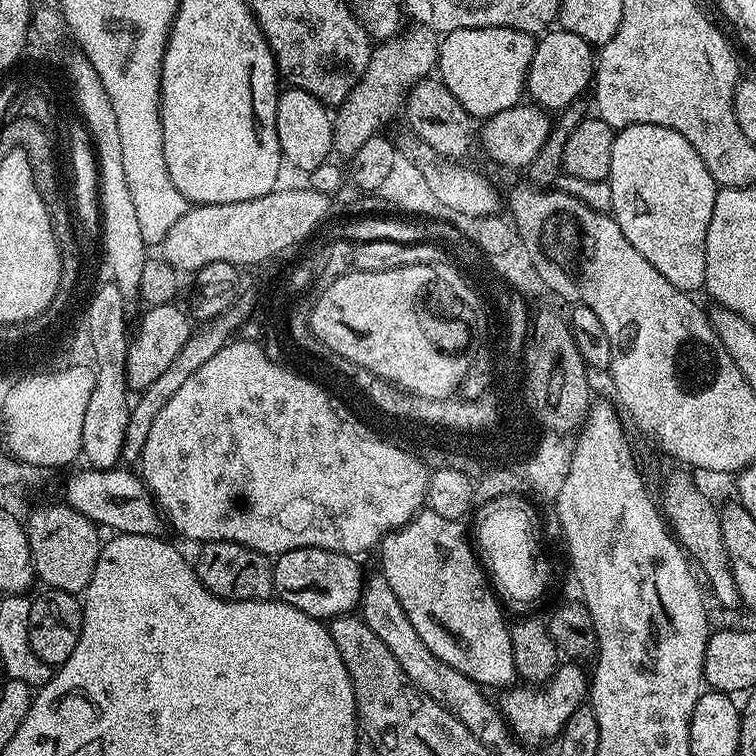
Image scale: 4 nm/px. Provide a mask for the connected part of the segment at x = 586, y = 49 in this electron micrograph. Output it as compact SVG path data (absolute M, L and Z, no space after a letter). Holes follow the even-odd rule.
M549 30L536 40L534 58L528 67L527 95L540 108L559 110L568 104L577 103L580 95L589 91L594 79L594 48L578 34L563 30ZM553 108L553 109L552 109Z

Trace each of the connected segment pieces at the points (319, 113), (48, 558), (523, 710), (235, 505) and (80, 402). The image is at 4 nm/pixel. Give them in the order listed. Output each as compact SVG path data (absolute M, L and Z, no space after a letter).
M285 87L276 97L276 129L278 146L285 165L304 174L318 170L318 166L329 163L334 152L333 113L329 105L323 104L314 94L301 88Z
M63 502L44 504L36 508L26 519L26 531L35 575L41 585L58 590L66 590L73 594L82 594L88 589L90 578L94 574L94 566L98 562L98 554L102 547L99 530L82 514Z
M564 662L543 686L512 686L503 693L498 700L500 713L508 723L508 729L513 736L525 746L537 746L555 741L560 735L562 726L566 726L566 718L574 714L585 703L590 692L590 676L586 671L579 668L576 662Z
M236 338L214 354L205 365L200 366L174 397L162 406L162 410L158 412L153 425L150 426L149 437L146 446L143 447L138 466L142 468L141 479L153 492L169 525L171 527L173 525L182 535L192 540L200 540L199 543L234 541L245 544L247 548L258 550L269 558L299 548L325 548L345 552L347 556L359 557L360 552L366 551L367 548L375 549L389 532L398 530L403 524L410 522L413 516L425 507L430 468L427 468L418 457L411 456L406 449L404 446L378 442L365 434L361 427L346 422L329 408L328 400L321 392L316 391L316 388L305 383L305 380L274 368L264 356L261 356L253 341Z
M72 368L72 371L61 372L56 377L37 377L34 380L19 384L2 400L2 406L4 406L4 440L8 443L7 451L22 463L37 464L53 470L60 470L63 464L72 464L76 459L79 461L82 456L82 422L86 419L86 406L90 403L90 390L94 390L94 381L92 381L92 375L84 371L84 368Z

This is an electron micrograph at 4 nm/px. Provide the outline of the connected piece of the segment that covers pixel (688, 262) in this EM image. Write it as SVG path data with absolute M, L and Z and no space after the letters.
M635 124L616 132L610 154L610 174L607 179L612 191L611 215L615 216L622 234L678 290L689 294L699 293L706 278L706 234L710 218L714 214L714 202L718 185L716 179L706 170L706 162L698 158L698 150L674 130L653 124Z

